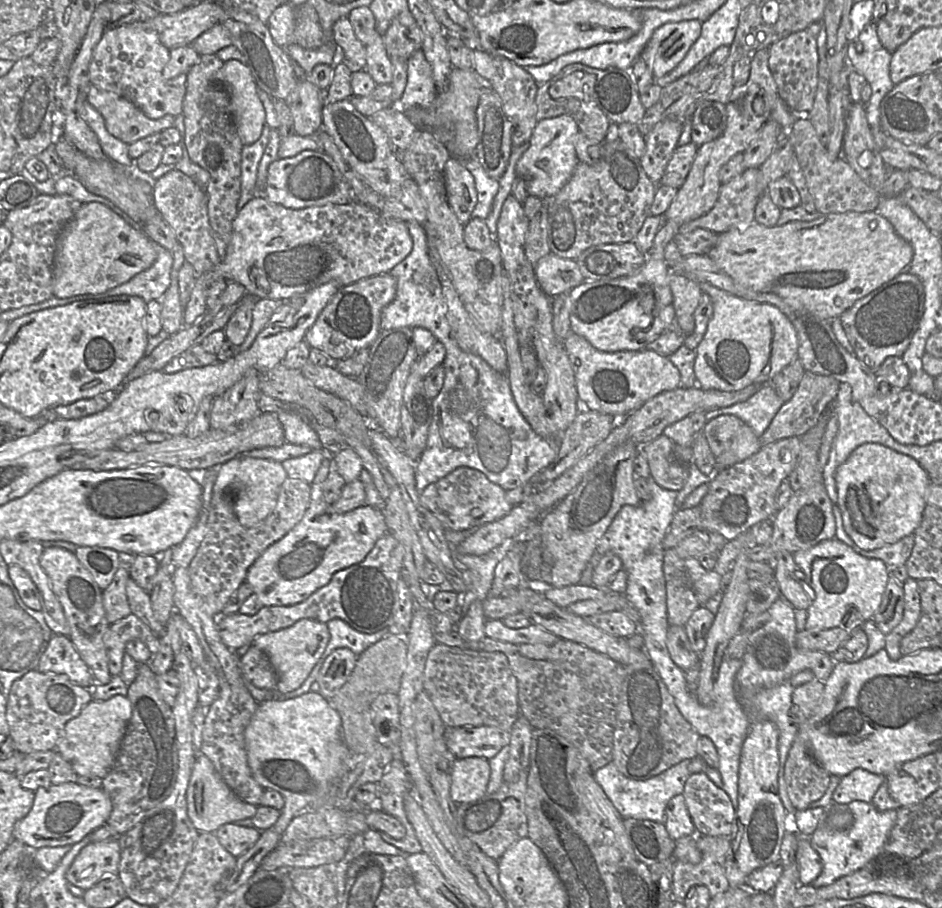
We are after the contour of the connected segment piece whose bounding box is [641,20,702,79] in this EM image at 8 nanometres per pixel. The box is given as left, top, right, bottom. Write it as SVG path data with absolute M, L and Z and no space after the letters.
M699 20L667 22L656 28L641 52L654 79L673 70L685 57L701 33Z

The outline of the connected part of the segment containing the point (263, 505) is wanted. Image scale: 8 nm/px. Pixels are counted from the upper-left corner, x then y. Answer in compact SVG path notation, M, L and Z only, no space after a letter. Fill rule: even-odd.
M250 456L235 457L217 468L213 494L227 494L234 500L234 512L246 528L261 524L274 510L279 491L288 475L281 462Z

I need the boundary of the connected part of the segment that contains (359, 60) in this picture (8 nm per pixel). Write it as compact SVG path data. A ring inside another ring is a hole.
M348 17L340 18L333 25L333 40L340 51L340 58L365 69L366 47L357 38Z

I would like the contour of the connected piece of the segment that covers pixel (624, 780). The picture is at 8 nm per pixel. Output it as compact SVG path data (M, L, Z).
M684 760L647 780L634 780L623 775L614 762L596 770L594 777L623 819L651 820L665 825L665 810L672 798L684 792L690 777L689 761Z

